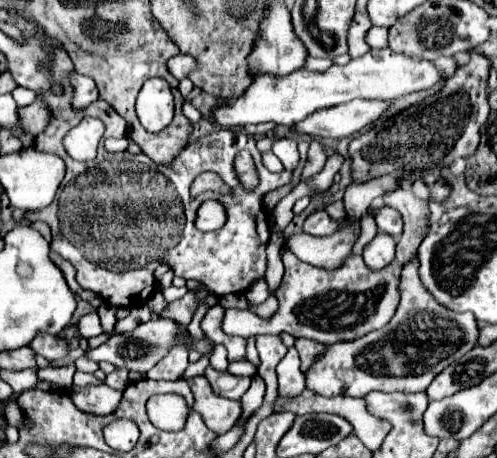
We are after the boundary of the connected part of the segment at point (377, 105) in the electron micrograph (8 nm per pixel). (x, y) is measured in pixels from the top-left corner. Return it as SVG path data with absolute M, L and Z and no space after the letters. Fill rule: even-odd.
M352 100L334 108L318 110L294 130L316 136L316 138L346 138L360 132L364 126L374 124L380 116L388 112L392 102L386 100Z

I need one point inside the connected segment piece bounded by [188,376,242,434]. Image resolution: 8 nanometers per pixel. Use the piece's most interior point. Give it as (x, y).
(220, 415)

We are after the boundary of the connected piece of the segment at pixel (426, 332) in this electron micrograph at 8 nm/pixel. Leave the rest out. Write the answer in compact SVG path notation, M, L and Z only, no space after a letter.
M414 256L414 260L410 260L410 264L404 264L404 268L402 268L400 304L398 304L392 320L386 326L382 326L380 330L368 332L366 336L362 336L358 340L338 342L338 344L328 346L326 352L322 356L318 356L314 360L314 364L310 366L310 370L306 372L306 388L320 396L328 396L328 398L338 396L338 394L362 398L364 394L368 394L372 390L422 392L430 386L430 382L434 380L434 376L438 372L442 372L448 364L456 362L462 354L472 350L476 346L476 340L478 340L478 326L476 326L474 314L470 314L470 312L458 314L458 312L448 310L442 304L438 304L438 300L434 300L434 296L430 296L430 292L420 282L418 256Z

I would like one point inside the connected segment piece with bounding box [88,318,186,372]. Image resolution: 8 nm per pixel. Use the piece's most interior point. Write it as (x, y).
(137, 351)

